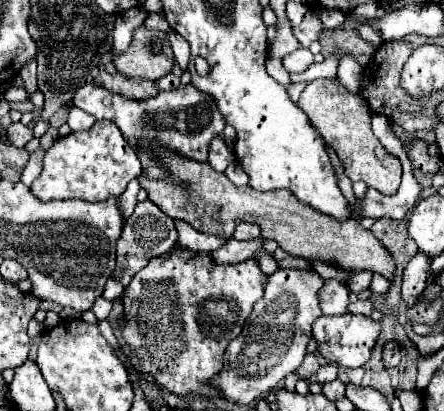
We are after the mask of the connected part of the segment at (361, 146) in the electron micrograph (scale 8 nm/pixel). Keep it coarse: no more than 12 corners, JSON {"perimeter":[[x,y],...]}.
{"perimeter":[[336,78],[298,106],[350,180],[398,190],[402,164],[374,136],[368,104]]}

